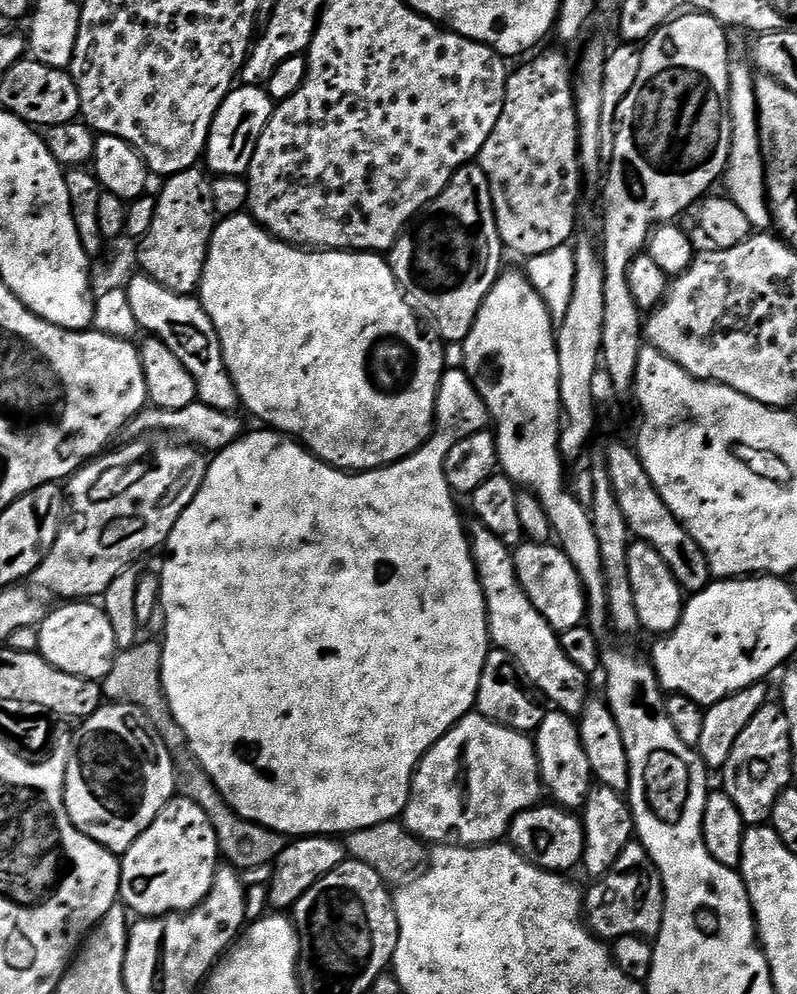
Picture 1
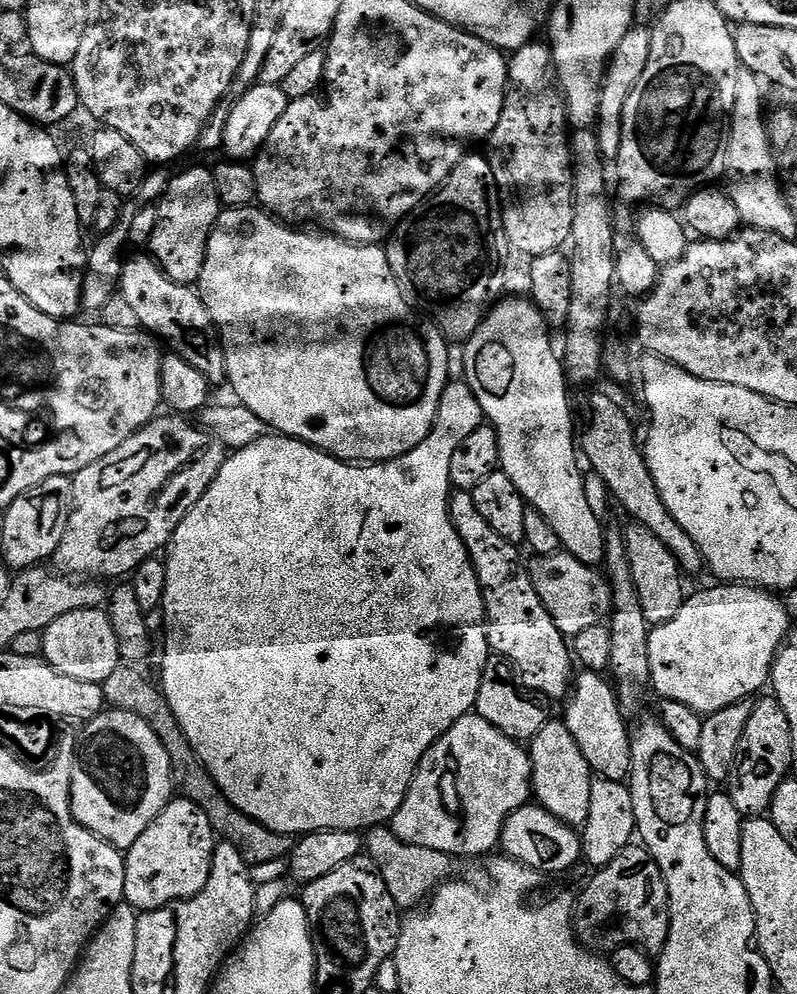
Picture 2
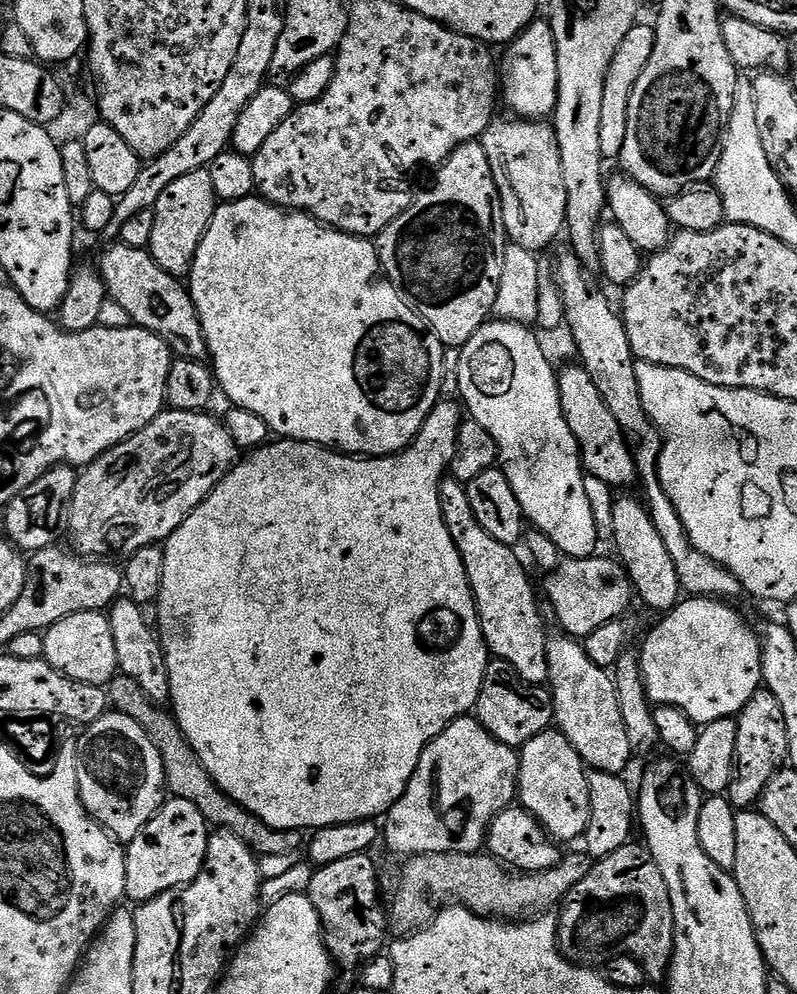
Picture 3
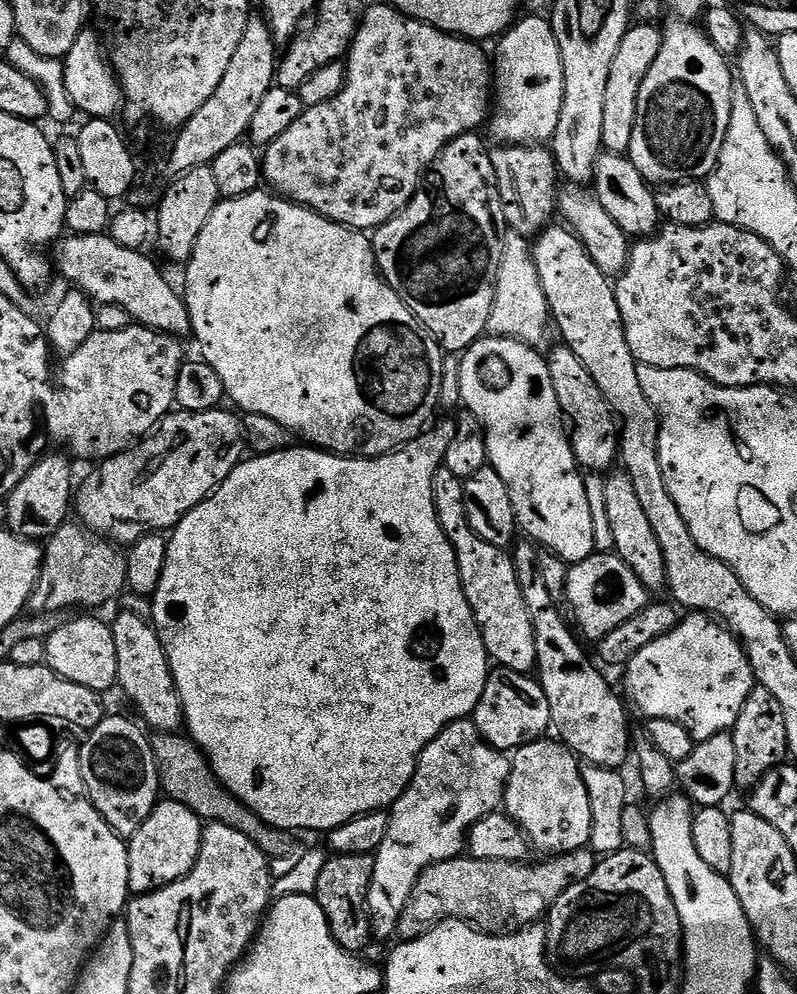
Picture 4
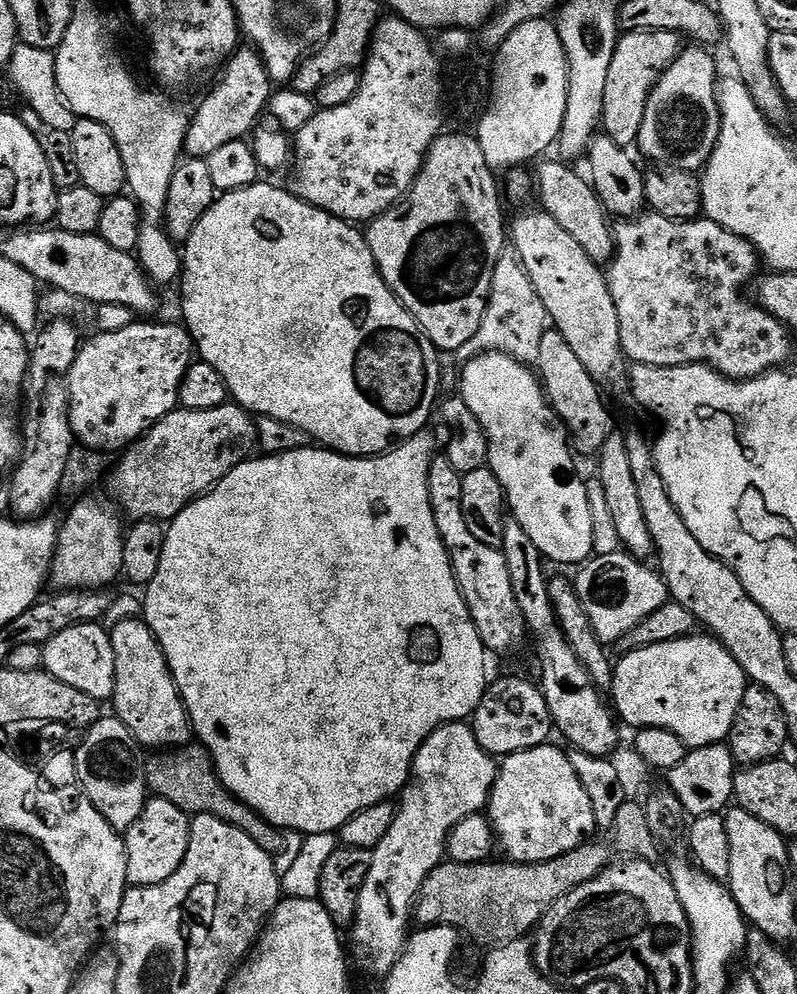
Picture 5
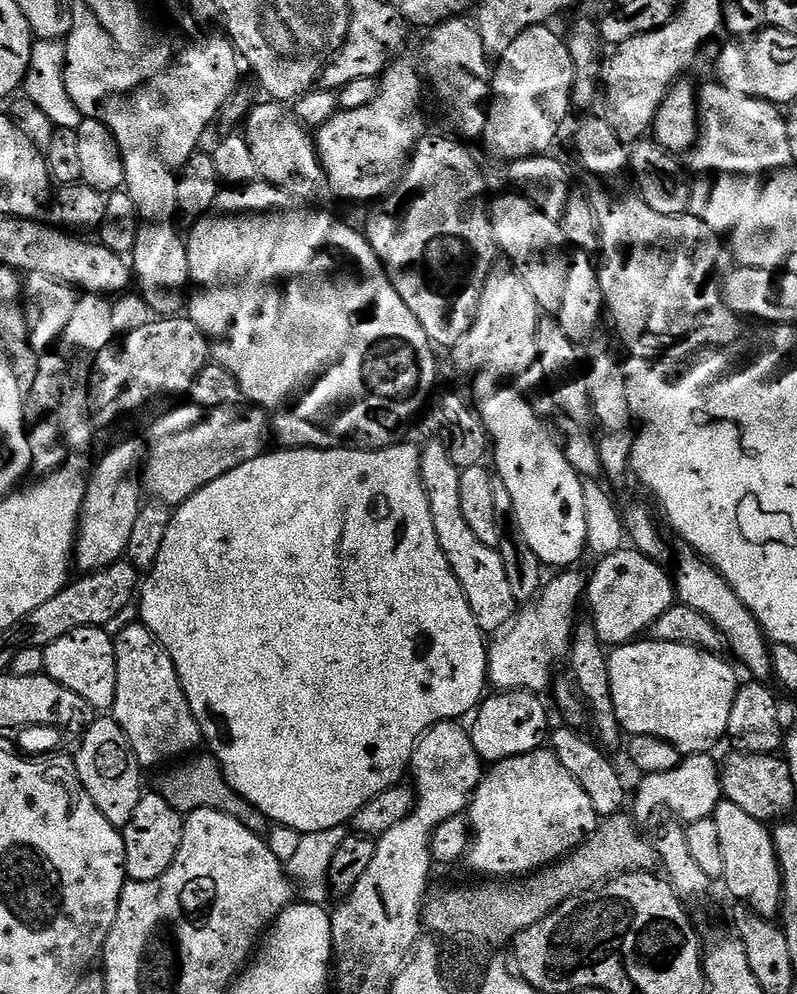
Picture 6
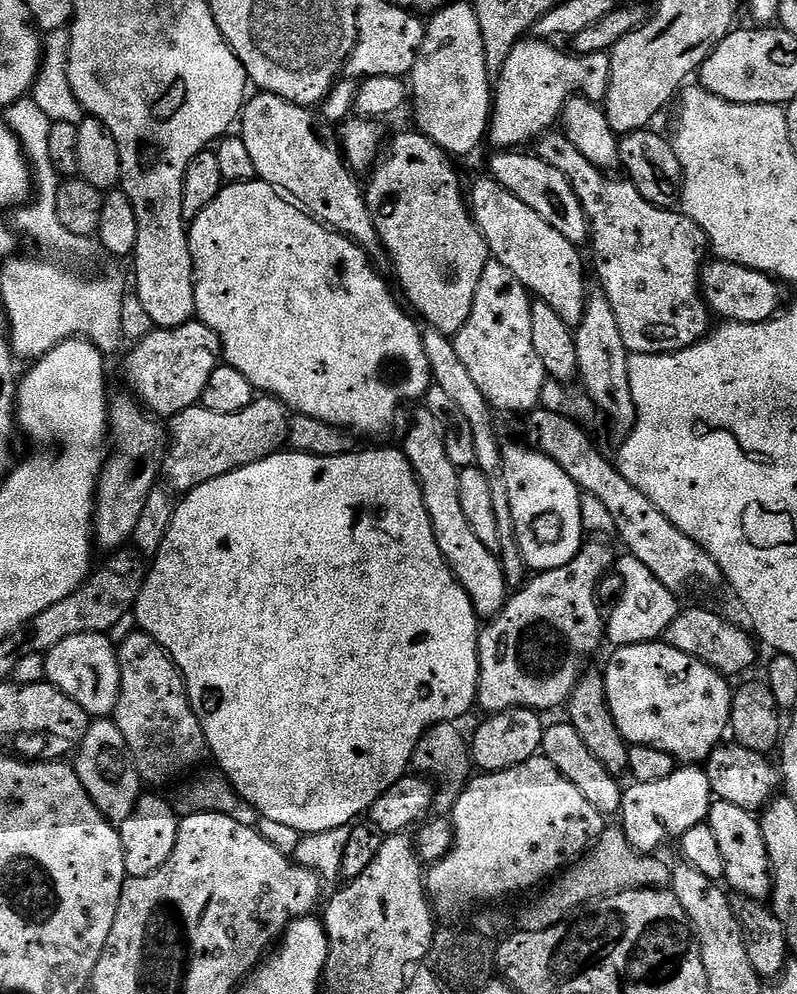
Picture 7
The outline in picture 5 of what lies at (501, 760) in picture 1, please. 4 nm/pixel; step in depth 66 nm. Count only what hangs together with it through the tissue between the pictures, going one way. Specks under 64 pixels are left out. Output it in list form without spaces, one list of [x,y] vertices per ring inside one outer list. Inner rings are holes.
[[[453,722],[441,724],[422,742],[418,754],[412,763],[412,774],[408,777],[408,785],[398,797],[396,817],[382,842],[371,849],[372,865],[370,874],[366,874],[366,882],[362,882],[362,890],[356,903],[356,919],[350,925],[352,940],[356,945],[350,948],[350,956],[368,976],[387,977],[388,972],[398,962],[408,943],[410,927],[414,920],[414,905],[420,892],[421,881],[425,880],[435,867],[438,867],[446,856],[448,834],[454,825],[462,822],[462,818],[475,816],[487,809],[492,795],[492,784],[498,771],[497,761],[482,746],[478,746],[478,738],[472,733],[471,723]]]

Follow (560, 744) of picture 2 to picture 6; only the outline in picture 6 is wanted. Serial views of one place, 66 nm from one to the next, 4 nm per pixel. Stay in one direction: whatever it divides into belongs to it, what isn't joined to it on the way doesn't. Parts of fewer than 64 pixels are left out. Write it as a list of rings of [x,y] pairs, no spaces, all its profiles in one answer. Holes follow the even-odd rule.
[[[547,747],[537,748],[535,752],[521,752],[491,765],[472,795],[466,819],[470,825],[466,864],[481,872],[479,875],[484,878],[516,878],[555,864],[571,856],[572,851],[598,827],[598,817],[590,798],[586,798],[586,790],[578,786],[574,774],[570,774]]]

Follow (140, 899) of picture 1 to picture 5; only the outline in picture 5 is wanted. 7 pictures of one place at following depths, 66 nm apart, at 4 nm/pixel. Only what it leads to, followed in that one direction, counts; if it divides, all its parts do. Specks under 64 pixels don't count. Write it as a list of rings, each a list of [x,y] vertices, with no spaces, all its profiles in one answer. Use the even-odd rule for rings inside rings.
[[[159,798],[149,799],[148,804],[138,814],[138,822],[126,829],[124,849],[126,850],[126,874],[129,885],[141,888],[158,882],[166,882],[186,858],[190,846],[192,822],[189,813],[182,811],[174,802]]]

